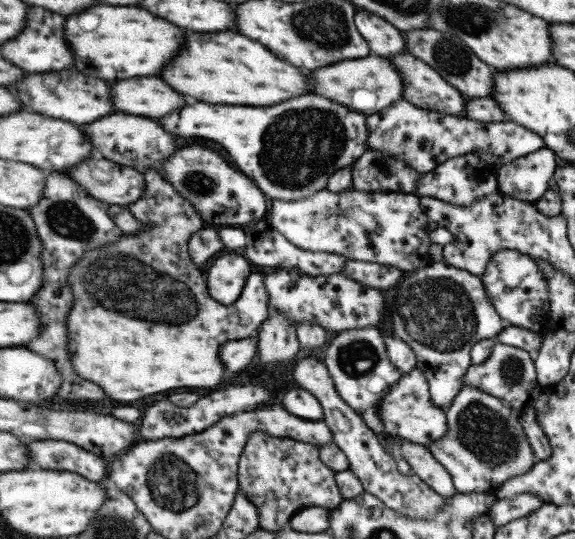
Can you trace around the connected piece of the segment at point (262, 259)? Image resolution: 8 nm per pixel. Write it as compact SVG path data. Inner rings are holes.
M265 218L257 222L246 223L242 228L246 239L243 247L244 256L253 265L284 270L293 268L298 269L302 274L316 276L339 272L344 261L347 260L337 254L322 251L312 252L296 248L285 239L285 236L282 236L274 227L271 227L271 224Z

